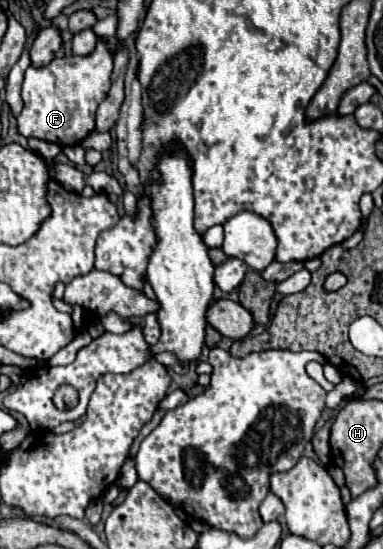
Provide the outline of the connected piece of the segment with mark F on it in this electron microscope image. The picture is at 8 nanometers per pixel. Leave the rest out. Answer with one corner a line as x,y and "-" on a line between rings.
98,40
90,56
54,58
44,68
28,68
22,84
24,108
18,116
18,130
26,138
40,138
60,146
76,146
94,130
98,104
110,90
112,52

